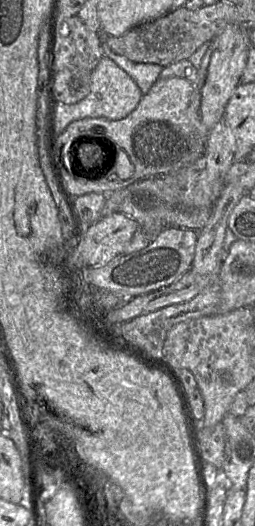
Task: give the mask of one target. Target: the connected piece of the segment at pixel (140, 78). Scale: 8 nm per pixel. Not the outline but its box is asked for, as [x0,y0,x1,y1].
[100,33,164,95]

